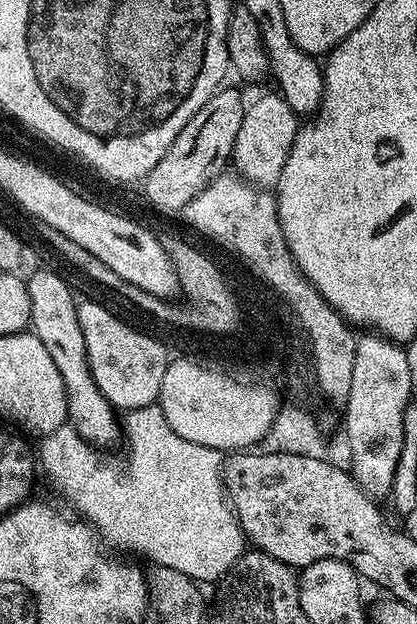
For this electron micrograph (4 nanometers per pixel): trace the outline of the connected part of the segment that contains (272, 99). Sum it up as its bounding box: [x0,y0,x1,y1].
[231,91,301,190]

